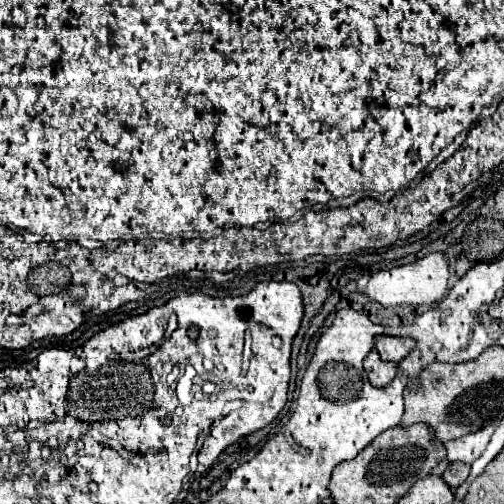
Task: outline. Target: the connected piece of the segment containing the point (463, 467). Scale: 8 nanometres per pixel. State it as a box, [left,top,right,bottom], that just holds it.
[442,463,470,491]

